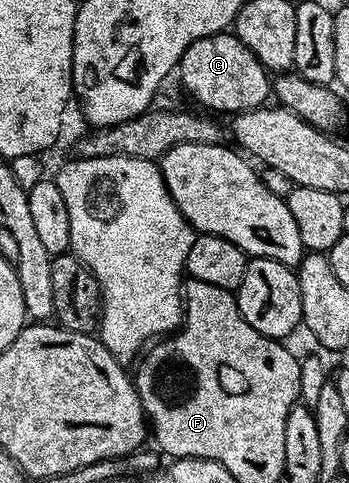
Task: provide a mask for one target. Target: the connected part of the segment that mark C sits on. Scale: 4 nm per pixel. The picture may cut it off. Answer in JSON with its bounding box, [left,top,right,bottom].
[178,33,270,116]

